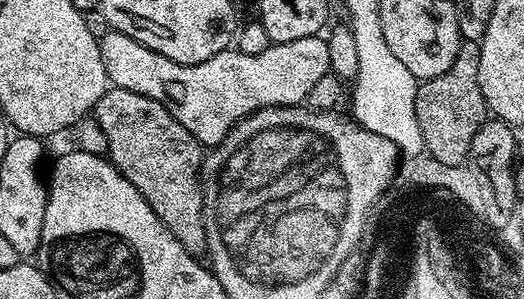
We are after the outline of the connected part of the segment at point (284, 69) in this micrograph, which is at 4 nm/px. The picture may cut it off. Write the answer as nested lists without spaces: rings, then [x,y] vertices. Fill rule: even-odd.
[[[109,28],[107,32],[101,32],[98,40],[102,67],[106,67],[109,82],[115,88],[134,91],[162,103],[162,107],[166,107],[166,111],[170,111],[170,115],[174,115],[174,119],[178,119],[178,123],[182,123],[182,127],[204,147],[222,143],[240,120],[259,109],[307,102],[318,79],[330,71],[328,42],[320,35],[281,45],[273,43],[258,55],[246,55],[229,47],[202,63],[183,65],[166,59],[166,55],[138,43],[138,39],[130,39],[130,35],[117,29]]]

